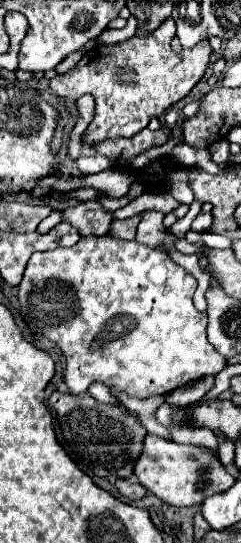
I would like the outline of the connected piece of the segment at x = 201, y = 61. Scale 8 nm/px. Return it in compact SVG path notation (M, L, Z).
M166 19L154 33L134 35L128 41L116 45L96 45L82 61L68 73L50 79L50 89L64 99L78 99L80 95L92 95L96 99L96 115L84 131L84 145L96 145L106 139L132 137L144 129L150 117L160 117L176 101L186 97L190 89L204 75L212 47L208 41L200 41L188 51L174 53L170 41L174 39L174 19Z

